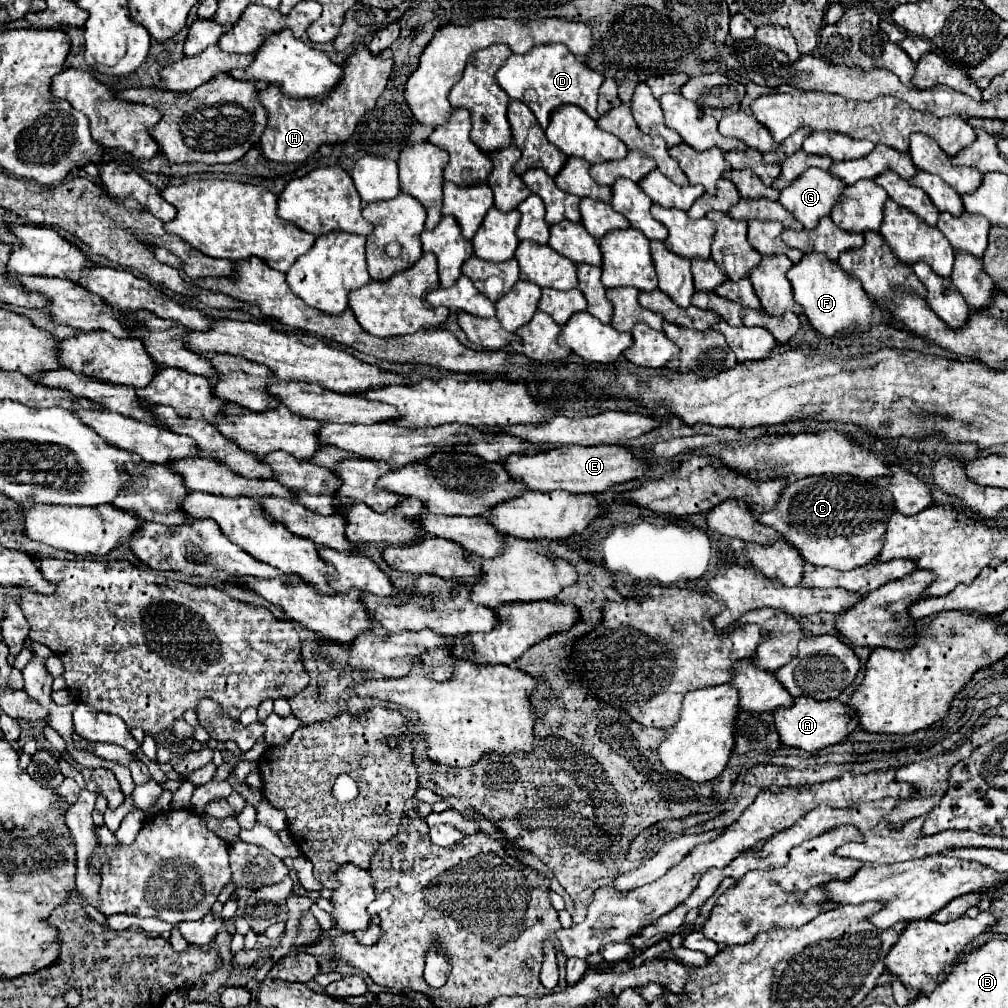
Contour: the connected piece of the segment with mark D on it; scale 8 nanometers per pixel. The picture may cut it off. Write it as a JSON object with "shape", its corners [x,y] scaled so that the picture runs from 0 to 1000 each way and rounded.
{"shape":[[[534,44],[522,54],[508,54],[492,71],[492,81],[506,97],[522,103],[530,111],[538,127],[544,125],[548,109],[558,103],[569,103],[577,107],[589,119],[593,117],[591,99],[593,99],[593,87],[599,81],[599,75],[583,67],[575,58],[563,52],[560,44]]]}

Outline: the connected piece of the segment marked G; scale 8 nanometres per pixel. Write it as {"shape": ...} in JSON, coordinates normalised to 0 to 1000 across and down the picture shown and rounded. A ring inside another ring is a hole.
{"shape":[[[802,167],[798,175],[792,175],[774,190],[774,200],[796,220],[798,226],[806,228],[815,214],[823,212],[825,202],[831,200],[837,187],[839,183],[829,179],[825,171]]]}

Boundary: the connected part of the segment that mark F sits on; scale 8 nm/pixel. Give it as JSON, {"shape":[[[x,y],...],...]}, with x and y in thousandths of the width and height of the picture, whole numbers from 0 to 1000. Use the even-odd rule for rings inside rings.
{"shape":[[[806,250],[806,254],[796,254],[794,260],[786,262],[782,278],[786,280],[790,300],[798,306],[804,321],[815,333],[839,333],[845,327],[861,329],[863,313],[867,310],[865,296],[853,286],[853,280],[847,274],[833,266],[833,262],[825,262],[819,254],[810,254]]]}

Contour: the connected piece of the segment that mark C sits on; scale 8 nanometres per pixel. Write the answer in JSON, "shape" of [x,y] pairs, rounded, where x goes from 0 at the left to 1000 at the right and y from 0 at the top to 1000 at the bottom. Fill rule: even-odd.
{"shape":[[[841,470],[804,472],[782,480],[770,506],[758,508],[754,512],[754,518],[770,524],[782,536],[782,540],[794,546],[794,550],[802,560],[823,562],[829,565],[847,565],[851,562],[859,562],[869,556],[869,552],[873,550],[873,536],[877,532],[877,524],[887,508],[889,502],[885,500],[885,490],[865,476],[849,476],[847,472]]]}

